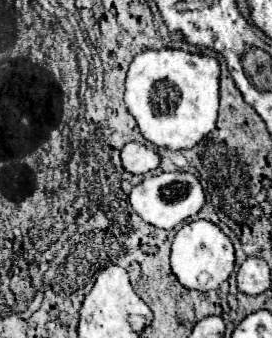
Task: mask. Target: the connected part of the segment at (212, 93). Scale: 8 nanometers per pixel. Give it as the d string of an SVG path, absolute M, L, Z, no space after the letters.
M161 48L139 52L127 72L125 104L135 116L141 134L161 148L193 148L205 138L217 120L219 108L219 60L207 54Z

